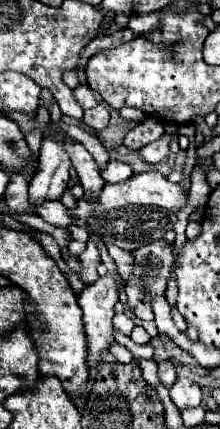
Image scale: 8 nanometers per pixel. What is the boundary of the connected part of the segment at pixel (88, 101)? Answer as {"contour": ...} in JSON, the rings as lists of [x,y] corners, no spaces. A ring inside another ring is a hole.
{"contour":[[[79,84],[75,90],[75,100],[81,104],[81,108],[93,108],[97,106],[97,98],[95,98],[95,92],[87,86],[87,84]]]}

